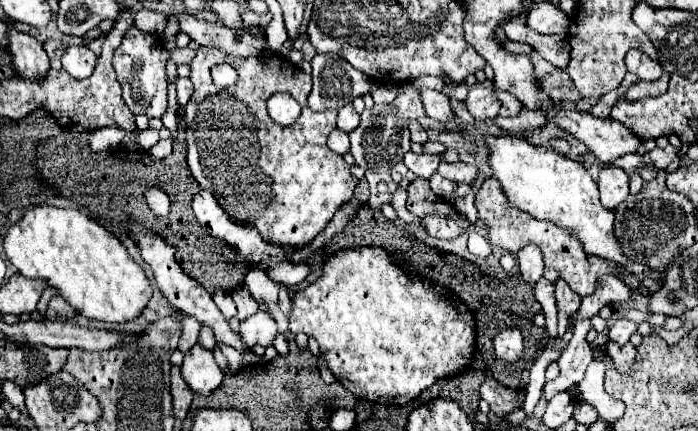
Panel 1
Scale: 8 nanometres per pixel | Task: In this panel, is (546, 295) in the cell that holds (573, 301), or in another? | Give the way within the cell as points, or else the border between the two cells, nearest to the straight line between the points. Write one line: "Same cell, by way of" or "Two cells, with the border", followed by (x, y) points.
Two cells, with the border (554, 284), (558, 316), (558, 335)

